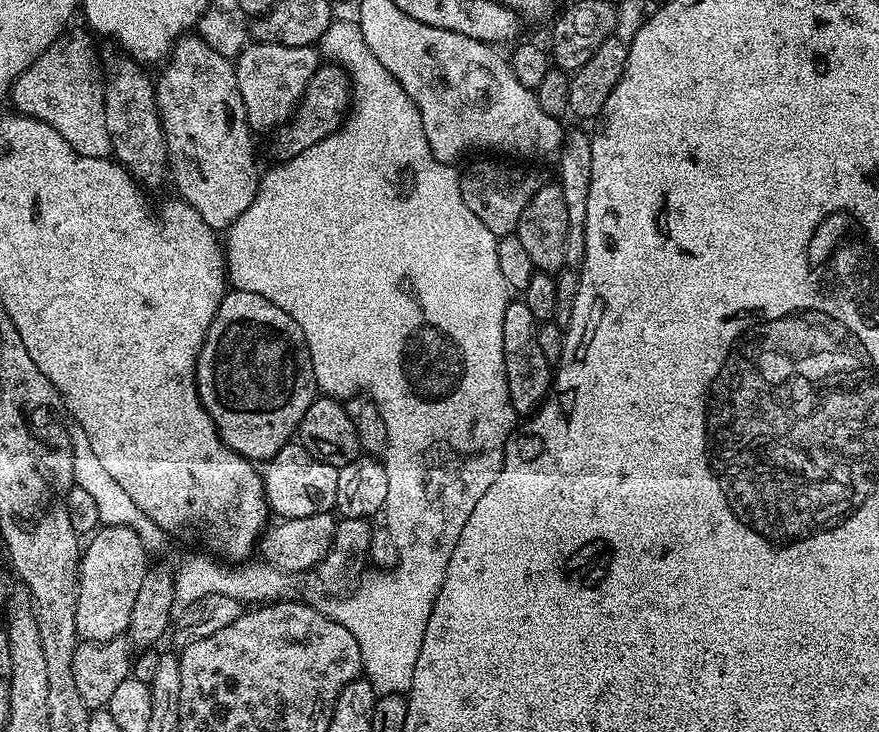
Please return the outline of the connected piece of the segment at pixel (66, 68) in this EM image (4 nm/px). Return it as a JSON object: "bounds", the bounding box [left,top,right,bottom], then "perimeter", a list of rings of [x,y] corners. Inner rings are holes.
{"bounds":[10,27,112,156],"perimeter":[[[73,27],[58,37],[12,84],[10,104],[17,113],[37,116],[42,122],[54,126],[66,142],[83,156],[108,156],[112,152],[112,139],[106,130],[104,94],[101,81],[92,73],[94,36],[83,27]]]}

